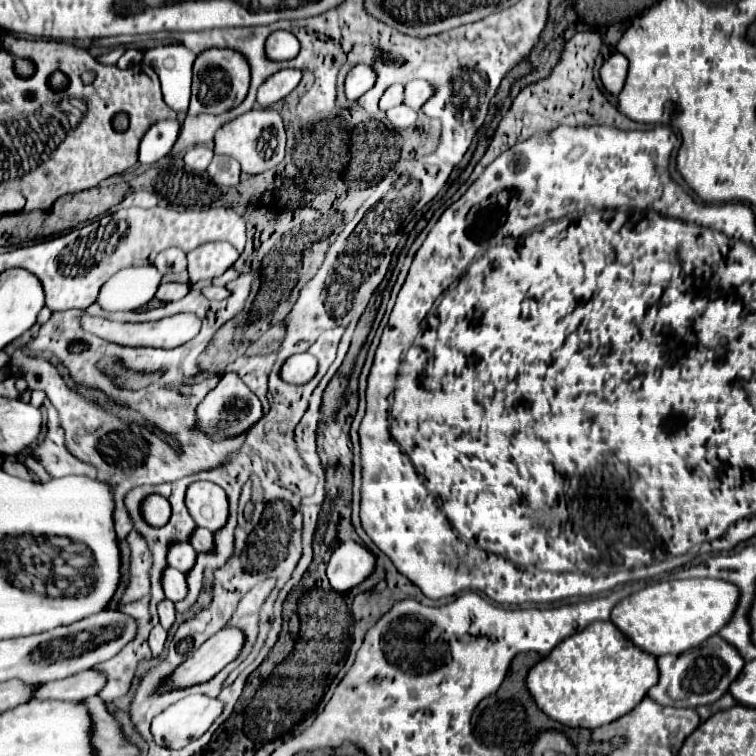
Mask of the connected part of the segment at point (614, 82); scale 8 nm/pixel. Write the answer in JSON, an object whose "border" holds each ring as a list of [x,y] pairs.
{"border":[[[615,52],[613,56],[609,56],[605,60],[605,64],[601,66],[601,80],[605,84],[605,90],[617,96],[621,92],[621,88],[625,86],[627,70],[629,70],[629,60],[625,60],[625,56],[621,56],[621,52]]]}

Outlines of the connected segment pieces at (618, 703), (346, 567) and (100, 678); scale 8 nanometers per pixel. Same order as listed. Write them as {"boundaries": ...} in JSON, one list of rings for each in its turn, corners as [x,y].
{"boundaries":[[[[593,622],[583,632],[577,632],[575,636],[569,636],[565,642],[561,642],[549,656],[545,656],[541,662],[537,662],[527,676],[527,688],[537,702],[537,706],[555,722],[561,722],[571,728],[599,728],[605,724],[611,724],[613,720],[619,720],[625,716],[625,712],[631,712],[653,688],[659,680],[659,668],[657,668],[657,656],[649,652],[641,652],[629,638],[623,636],[619,628],[611,622]]],[[[349,540],[333,552],[327,564],[327,578],[337,592],[347,592],[365,582],[375,572],[375,566],[375,554],[365,546]]],[[[85,670],[69,678],[45,684],[35,692],[35,698],[41,700],[85,700],[87,696],[99,694],[107,684],[107,676],[97,670]]]]}

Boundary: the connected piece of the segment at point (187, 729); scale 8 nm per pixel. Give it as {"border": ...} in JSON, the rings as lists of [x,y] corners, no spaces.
{"border":[[[205,694],[185,696],[171,704],[153,722],[151,732],[161,746],[185,746],[201,738],[223,714],[225,702]]]}

